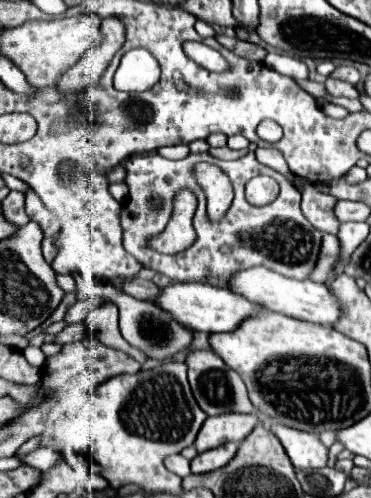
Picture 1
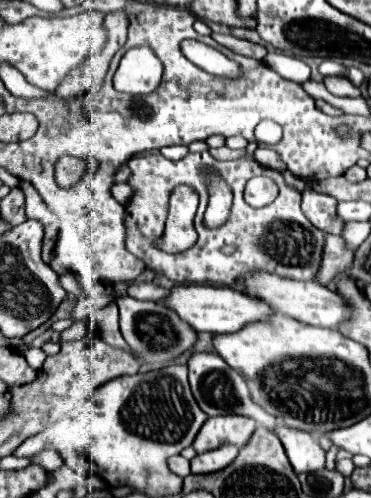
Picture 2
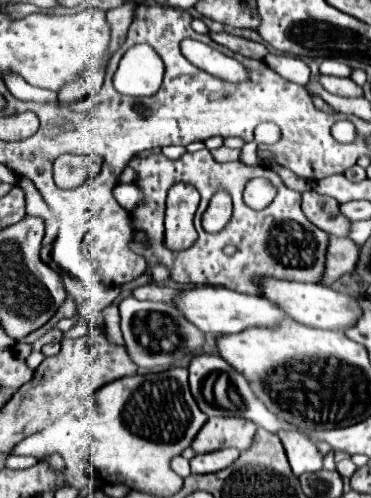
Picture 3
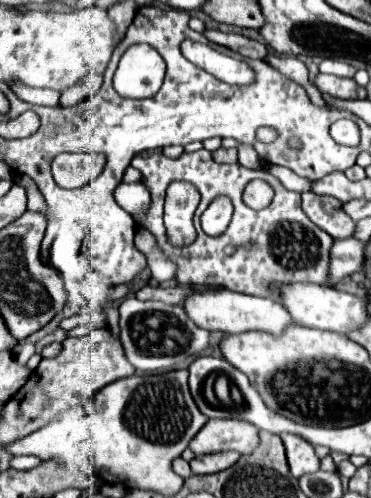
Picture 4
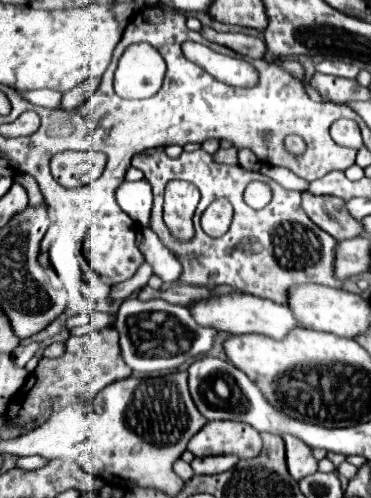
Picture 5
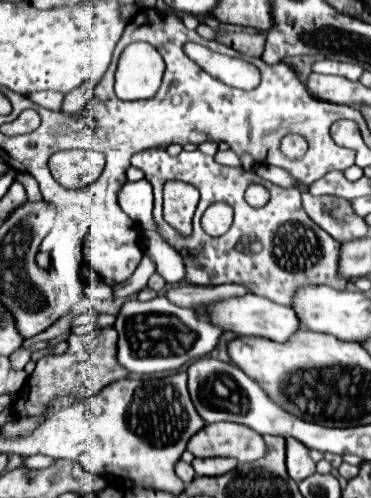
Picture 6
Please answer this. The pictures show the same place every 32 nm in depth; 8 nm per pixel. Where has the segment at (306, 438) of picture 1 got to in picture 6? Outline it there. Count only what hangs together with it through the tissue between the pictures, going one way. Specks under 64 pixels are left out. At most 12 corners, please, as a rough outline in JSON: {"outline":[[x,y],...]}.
{"outline":[[286,438],[286,466],[296,482],[316,472],[308,448]]}

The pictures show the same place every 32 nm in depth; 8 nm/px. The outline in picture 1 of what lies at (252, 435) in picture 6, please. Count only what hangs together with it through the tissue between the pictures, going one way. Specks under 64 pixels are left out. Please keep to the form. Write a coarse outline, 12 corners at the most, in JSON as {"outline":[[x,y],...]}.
{"outline":[[254,414],[210,416],[194,446],[204,452],[240,444],[258,418]]}

